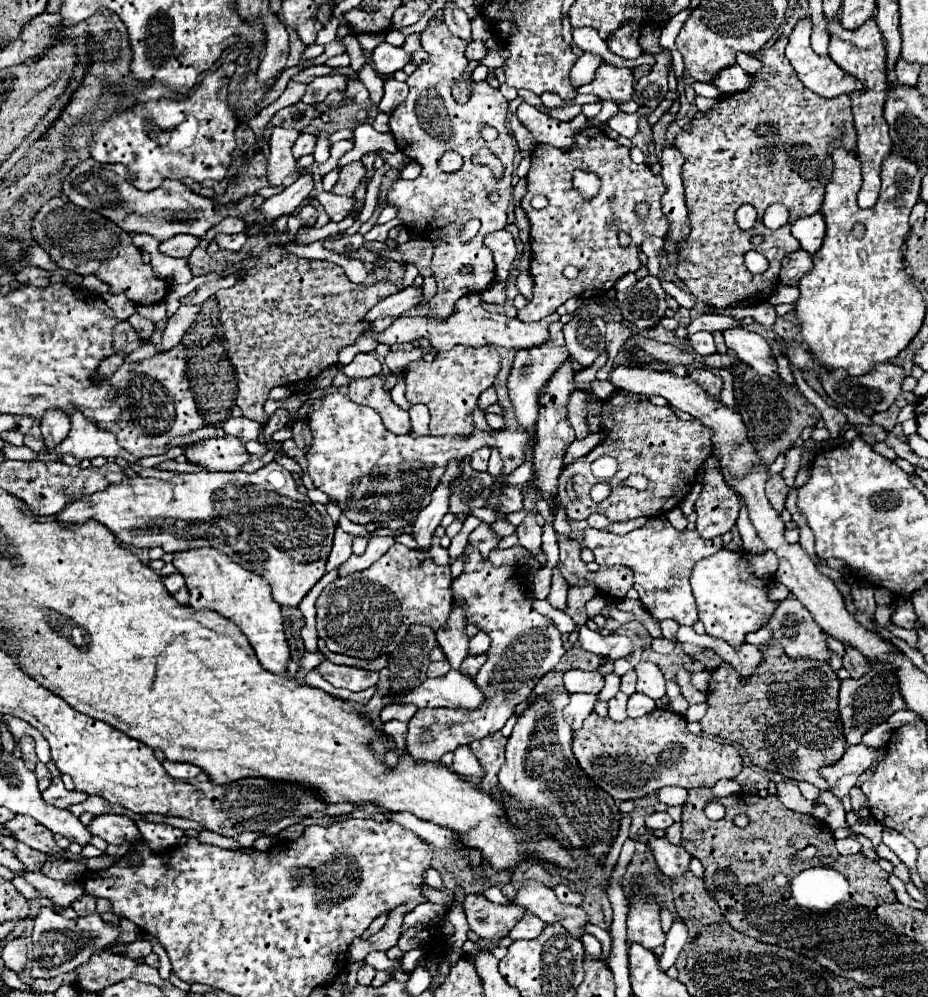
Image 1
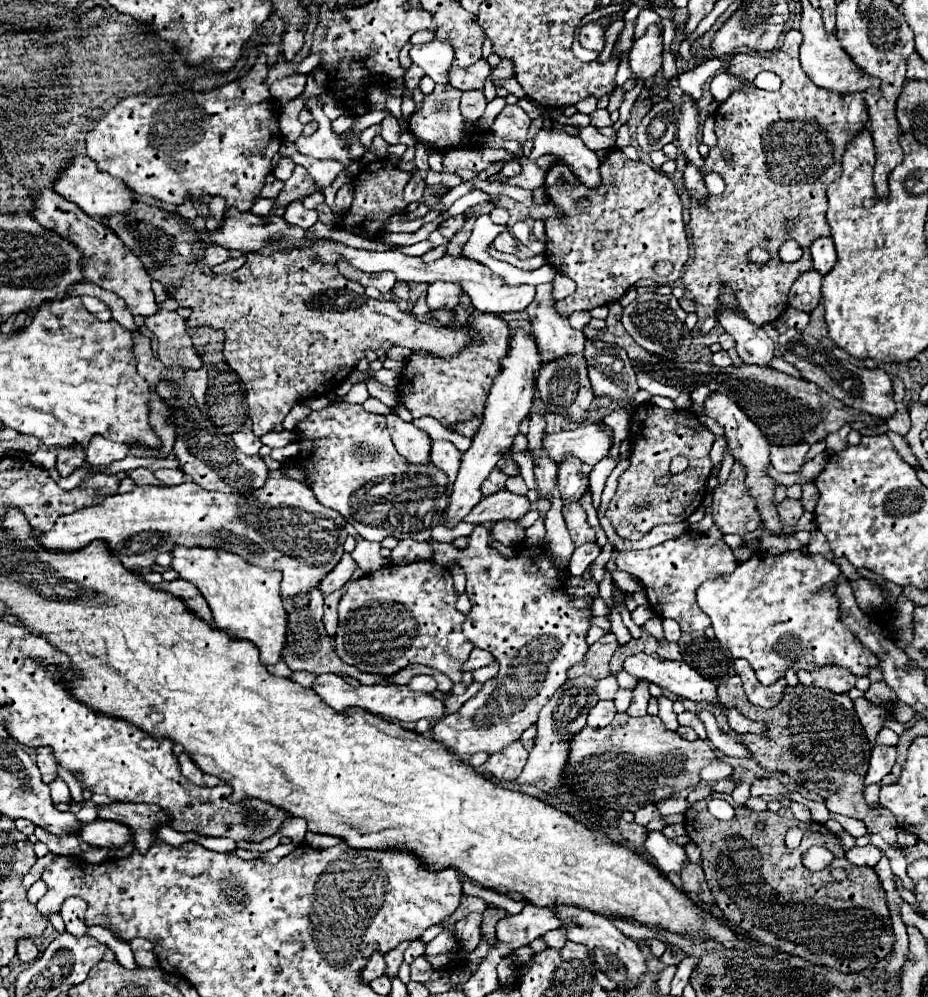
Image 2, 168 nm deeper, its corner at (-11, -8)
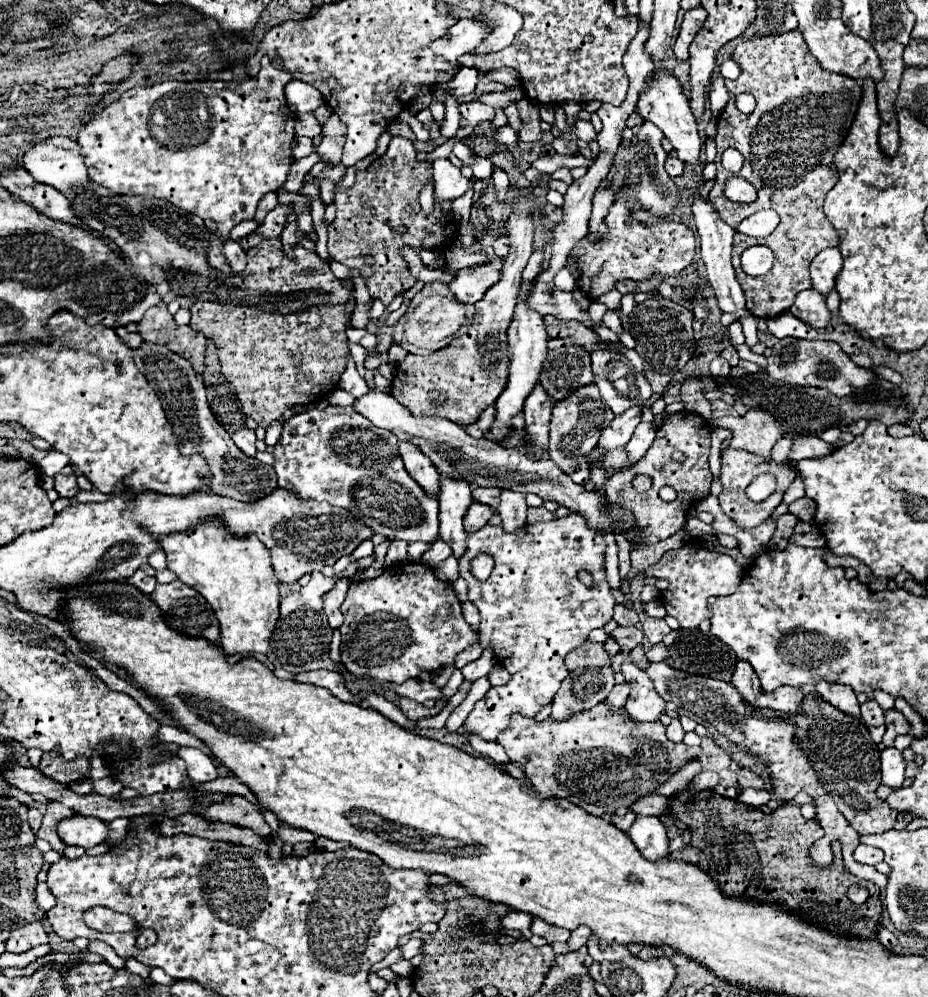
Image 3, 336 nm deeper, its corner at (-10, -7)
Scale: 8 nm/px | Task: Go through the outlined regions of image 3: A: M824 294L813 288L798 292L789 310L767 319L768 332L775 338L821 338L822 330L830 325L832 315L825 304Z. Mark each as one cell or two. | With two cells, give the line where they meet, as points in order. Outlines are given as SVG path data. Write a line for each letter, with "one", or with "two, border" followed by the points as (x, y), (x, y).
A: two, border (790, 310), (792, 315), (821, 330)

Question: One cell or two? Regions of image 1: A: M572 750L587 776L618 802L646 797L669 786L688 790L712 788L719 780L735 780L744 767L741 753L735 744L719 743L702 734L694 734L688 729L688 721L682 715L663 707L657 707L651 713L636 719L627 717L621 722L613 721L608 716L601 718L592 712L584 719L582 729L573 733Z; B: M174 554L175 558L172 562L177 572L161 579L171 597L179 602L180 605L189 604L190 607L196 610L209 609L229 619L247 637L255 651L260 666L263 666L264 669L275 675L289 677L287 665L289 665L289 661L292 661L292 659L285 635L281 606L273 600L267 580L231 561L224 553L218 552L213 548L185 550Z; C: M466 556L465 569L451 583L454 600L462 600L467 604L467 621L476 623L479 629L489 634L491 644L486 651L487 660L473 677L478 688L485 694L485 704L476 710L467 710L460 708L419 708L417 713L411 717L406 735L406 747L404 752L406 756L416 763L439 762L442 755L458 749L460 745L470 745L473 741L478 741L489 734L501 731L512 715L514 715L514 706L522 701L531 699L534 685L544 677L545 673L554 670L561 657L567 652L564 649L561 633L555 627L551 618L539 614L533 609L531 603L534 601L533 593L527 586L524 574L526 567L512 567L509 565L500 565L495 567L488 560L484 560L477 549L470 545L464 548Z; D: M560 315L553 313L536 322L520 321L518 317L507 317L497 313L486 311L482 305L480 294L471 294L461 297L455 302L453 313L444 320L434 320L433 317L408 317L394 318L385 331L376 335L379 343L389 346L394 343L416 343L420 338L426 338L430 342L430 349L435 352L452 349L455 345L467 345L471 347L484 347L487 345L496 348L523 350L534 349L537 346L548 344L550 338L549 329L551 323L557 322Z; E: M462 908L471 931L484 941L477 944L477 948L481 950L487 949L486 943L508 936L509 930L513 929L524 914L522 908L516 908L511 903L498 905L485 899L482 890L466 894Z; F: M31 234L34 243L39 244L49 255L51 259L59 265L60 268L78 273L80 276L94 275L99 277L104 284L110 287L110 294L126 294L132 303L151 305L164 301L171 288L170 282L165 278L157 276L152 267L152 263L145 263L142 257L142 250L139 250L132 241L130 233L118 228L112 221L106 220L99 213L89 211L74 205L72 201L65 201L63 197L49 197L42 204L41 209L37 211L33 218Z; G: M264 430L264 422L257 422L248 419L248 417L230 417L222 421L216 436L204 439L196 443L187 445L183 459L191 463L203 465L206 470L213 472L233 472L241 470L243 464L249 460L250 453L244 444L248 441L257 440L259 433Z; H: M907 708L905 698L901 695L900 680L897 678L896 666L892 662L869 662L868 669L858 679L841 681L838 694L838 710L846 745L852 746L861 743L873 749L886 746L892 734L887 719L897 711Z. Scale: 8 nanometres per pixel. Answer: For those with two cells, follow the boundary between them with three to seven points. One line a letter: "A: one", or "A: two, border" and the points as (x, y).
A: one
B: two, border (177, 572), (180, 573), (185, 581), (188, 603)
C: one
D: one
E: one
F: one
G: two, border (219, 429), (232, 435), (244, 443)
H: two, border (885, 722), (875, 724), (860, 739), (860, 742)

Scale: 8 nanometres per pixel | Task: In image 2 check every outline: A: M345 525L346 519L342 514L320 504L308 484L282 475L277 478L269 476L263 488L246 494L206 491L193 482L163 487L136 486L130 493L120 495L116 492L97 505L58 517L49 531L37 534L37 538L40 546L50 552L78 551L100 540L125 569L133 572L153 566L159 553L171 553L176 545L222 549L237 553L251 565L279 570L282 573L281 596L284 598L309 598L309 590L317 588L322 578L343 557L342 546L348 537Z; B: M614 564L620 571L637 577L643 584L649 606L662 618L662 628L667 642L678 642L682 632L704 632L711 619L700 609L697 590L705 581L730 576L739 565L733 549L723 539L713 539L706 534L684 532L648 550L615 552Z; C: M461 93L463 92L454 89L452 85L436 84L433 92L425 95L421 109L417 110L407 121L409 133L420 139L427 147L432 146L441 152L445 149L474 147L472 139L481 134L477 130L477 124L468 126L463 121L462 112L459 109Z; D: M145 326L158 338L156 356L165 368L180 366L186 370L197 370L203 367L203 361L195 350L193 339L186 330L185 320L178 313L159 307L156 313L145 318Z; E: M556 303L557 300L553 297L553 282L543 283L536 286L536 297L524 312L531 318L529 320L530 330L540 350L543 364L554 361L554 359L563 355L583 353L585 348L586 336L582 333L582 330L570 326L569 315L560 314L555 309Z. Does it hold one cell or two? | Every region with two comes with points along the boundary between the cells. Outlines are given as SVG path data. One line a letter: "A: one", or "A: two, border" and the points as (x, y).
A: one
B: two, border (662, 618), (671, 618), (682, 631)
C: one
D: one
E: one

